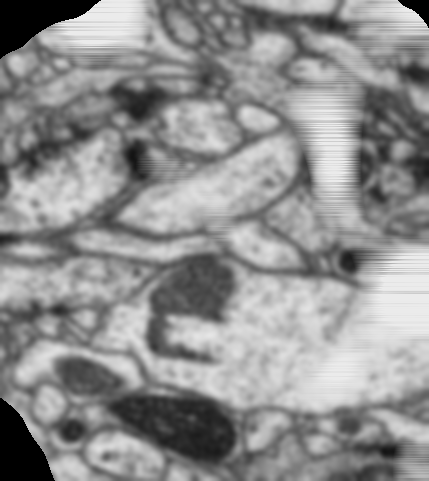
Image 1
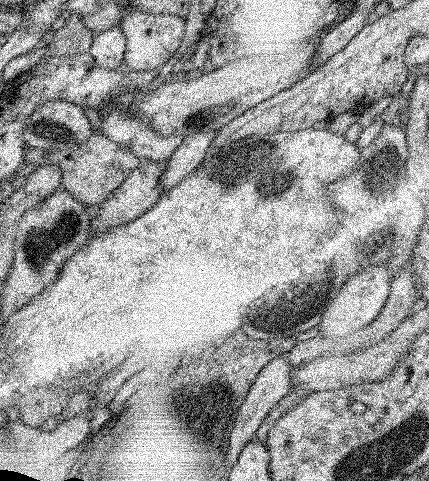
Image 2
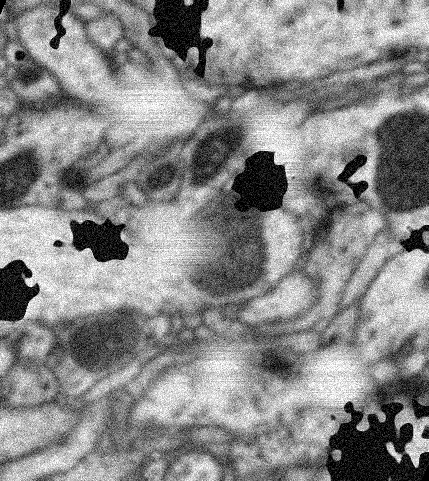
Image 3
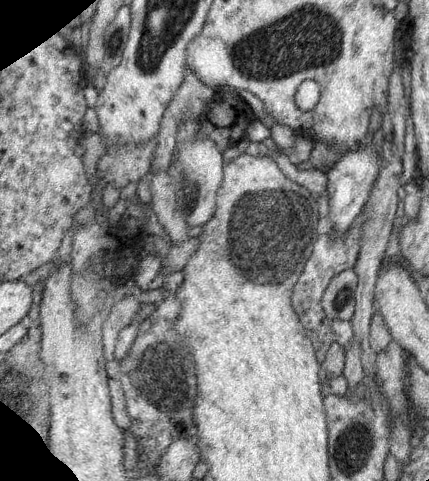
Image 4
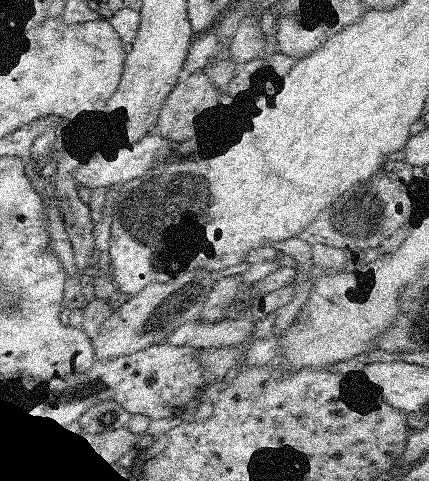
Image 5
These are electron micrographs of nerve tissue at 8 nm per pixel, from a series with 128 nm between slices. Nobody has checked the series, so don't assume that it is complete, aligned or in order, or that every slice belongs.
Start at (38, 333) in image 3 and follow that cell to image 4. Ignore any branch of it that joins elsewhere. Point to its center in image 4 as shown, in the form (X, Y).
(177, 466)

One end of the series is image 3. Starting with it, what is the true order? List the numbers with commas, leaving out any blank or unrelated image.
3, 4, 5, 1, 2

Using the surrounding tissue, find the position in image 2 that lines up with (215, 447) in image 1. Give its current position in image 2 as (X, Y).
(273, 319)

